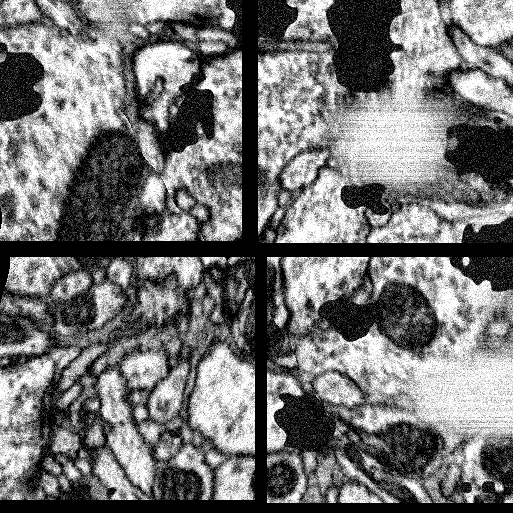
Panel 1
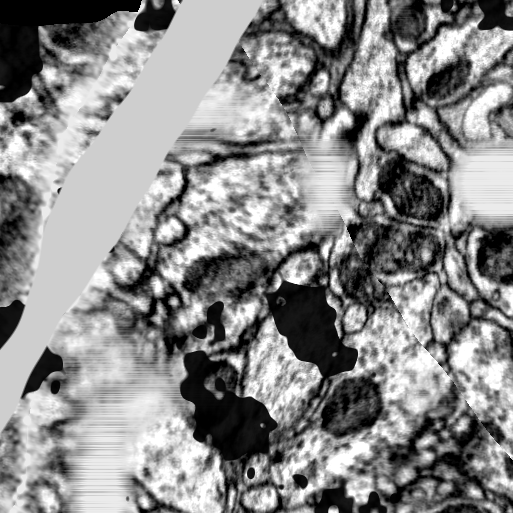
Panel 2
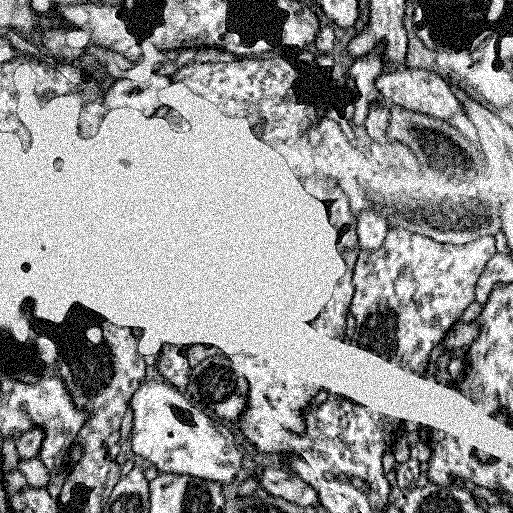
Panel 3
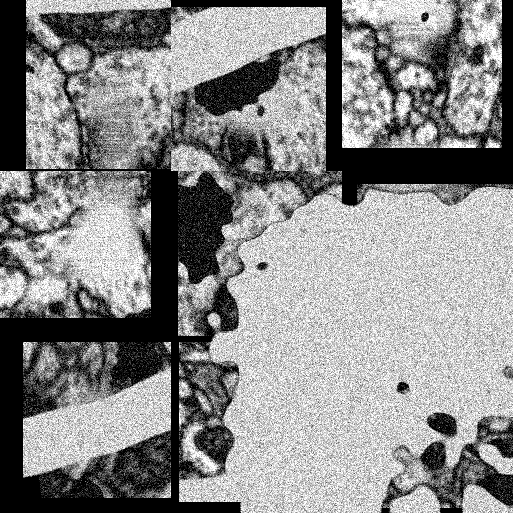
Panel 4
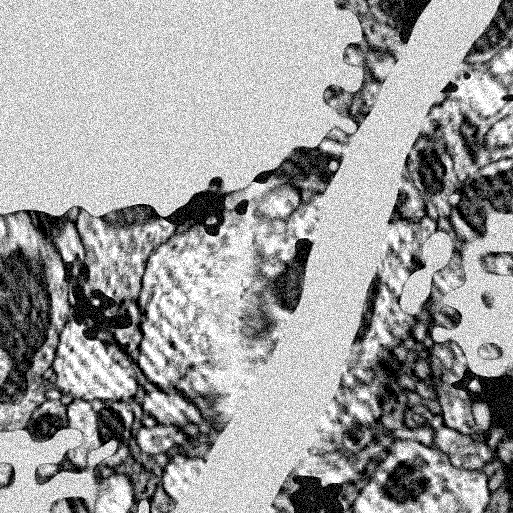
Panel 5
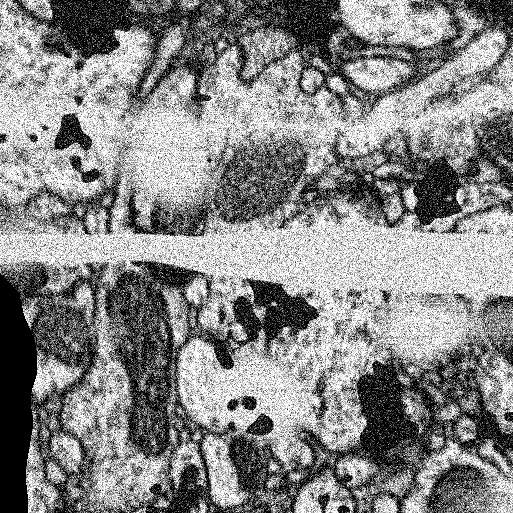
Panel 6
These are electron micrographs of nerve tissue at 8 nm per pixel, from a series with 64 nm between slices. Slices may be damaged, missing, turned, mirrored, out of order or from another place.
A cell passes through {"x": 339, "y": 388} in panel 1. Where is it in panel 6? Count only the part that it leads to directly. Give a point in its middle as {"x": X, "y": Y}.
{"x": 292, "y": 453}

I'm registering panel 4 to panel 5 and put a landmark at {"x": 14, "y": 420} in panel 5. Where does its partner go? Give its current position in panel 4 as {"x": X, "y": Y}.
{"x": 485, "y": 89}

